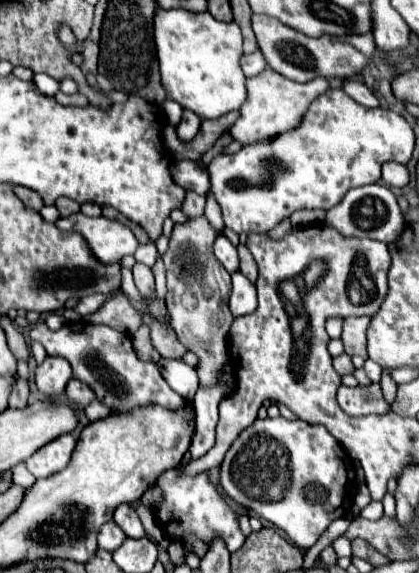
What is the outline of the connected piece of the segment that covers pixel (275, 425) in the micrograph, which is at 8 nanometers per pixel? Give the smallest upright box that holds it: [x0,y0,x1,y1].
[221,417,355,549]

